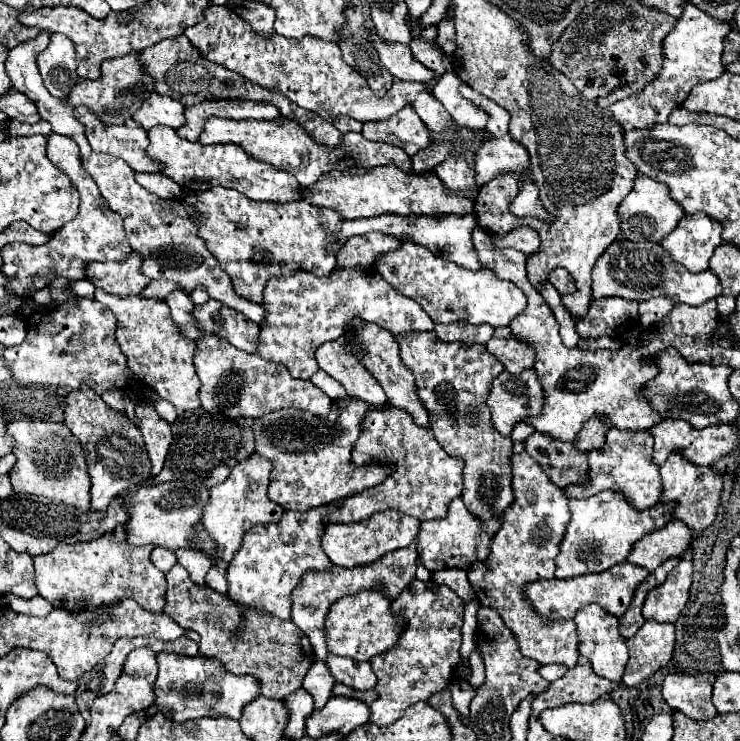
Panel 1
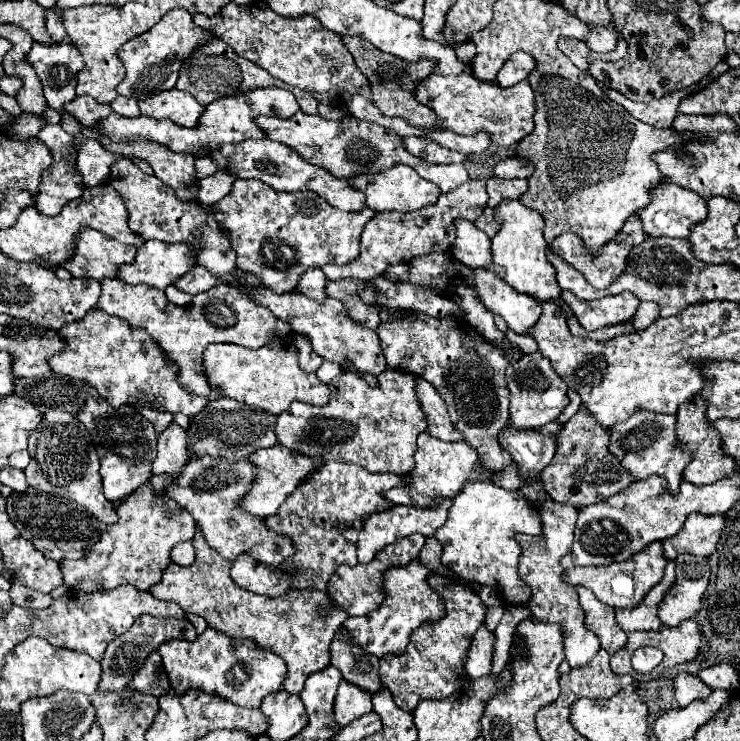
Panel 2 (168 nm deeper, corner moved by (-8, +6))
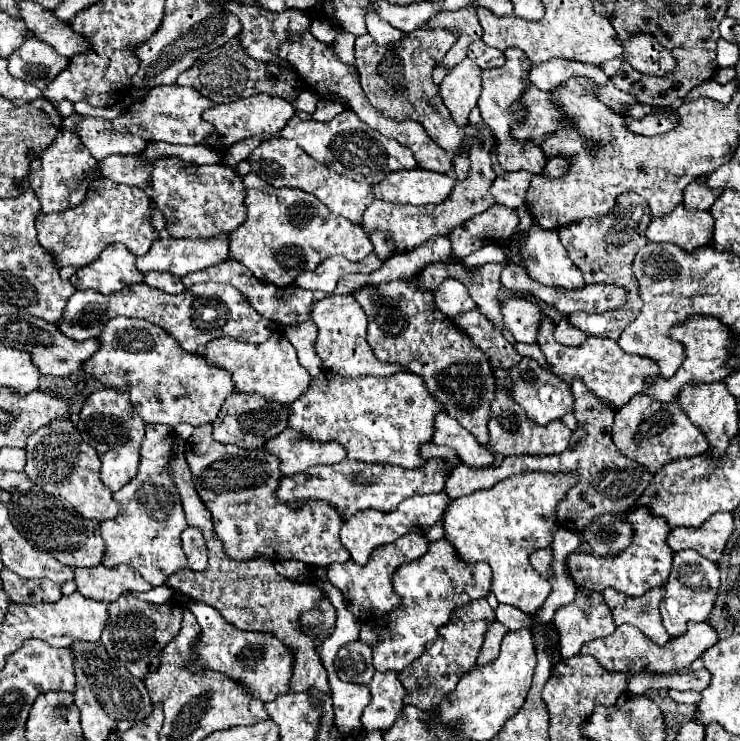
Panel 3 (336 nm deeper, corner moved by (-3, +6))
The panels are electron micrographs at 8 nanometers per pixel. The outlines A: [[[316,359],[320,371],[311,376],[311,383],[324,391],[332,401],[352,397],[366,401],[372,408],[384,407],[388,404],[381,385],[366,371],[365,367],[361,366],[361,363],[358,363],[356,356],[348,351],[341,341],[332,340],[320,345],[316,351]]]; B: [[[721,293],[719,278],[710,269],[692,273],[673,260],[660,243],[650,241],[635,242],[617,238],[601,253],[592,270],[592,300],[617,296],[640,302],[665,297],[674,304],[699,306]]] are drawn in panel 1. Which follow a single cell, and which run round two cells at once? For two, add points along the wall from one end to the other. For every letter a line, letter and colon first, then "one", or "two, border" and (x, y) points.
A: two, border (320, 370), (330, 374), (346, 390), (348, 396)
B: one

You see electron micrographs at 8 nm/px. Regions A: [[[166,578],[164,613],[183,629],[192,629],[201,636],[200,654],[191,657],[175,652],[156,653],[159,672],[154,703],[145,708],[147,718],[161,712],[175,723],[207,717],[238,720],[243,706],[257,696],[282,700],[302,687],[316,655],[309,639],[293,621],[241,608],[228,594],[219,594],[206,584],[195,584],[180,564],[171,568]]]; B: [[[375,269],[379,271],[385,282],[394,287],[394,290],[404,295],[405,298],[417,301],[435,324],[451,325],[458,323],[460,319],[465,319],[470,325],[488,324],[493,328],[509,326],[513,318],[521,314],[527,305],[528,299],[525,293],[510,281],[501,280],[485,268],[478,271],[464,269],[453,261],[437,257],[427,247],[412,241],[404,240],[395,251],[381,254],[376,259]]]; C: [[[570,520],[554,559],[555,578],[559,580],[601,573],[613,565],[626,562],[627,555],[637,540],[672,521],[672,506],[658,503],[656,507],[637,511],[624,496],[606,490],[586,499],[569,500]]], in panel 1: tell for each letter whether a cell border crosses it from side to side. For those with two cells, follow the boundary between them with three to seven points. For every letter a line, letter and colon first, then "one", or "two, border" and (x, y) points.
A: two, border (199, 654), (215, 657), (226, 670), (233, 674), (249, 674), (257, 683), (259, 695)
B: one
C: one

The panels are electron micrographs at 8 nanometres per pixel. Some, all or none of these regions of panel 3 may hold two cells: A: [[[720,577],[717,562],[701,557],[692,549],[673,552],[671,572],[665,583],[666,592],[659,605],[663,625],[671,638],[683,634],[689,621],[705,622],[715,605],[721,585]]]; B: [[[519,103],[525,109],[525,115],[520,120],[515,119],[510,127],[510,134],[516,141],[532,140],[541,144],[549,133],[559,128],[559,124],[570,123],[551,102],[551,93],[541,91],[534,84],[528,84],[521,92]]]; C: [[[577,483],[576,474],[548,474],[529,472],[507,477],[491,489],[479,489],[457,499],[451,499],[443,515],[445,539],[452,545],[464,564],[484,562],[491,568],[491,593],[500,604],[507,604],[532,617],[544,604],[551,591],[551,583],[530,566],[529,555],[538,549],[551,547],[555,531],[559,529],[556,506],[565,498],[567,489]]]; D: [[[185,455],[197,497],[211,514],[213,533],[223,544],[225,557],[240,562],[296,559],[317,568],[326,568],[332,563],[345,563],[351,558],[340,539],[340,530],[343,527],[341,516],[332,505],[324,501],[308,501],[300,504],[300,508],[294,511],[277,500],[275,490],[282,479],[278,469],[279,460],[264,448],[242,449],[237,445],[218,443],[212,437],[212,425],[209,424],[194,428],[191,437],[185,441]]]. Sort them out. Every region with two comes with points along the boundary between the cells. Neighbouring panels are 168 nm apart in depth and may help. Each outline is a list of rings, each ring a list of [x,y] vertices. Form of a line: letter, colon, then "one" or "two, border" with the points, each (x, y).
A: one
B: one
C: one
D: one

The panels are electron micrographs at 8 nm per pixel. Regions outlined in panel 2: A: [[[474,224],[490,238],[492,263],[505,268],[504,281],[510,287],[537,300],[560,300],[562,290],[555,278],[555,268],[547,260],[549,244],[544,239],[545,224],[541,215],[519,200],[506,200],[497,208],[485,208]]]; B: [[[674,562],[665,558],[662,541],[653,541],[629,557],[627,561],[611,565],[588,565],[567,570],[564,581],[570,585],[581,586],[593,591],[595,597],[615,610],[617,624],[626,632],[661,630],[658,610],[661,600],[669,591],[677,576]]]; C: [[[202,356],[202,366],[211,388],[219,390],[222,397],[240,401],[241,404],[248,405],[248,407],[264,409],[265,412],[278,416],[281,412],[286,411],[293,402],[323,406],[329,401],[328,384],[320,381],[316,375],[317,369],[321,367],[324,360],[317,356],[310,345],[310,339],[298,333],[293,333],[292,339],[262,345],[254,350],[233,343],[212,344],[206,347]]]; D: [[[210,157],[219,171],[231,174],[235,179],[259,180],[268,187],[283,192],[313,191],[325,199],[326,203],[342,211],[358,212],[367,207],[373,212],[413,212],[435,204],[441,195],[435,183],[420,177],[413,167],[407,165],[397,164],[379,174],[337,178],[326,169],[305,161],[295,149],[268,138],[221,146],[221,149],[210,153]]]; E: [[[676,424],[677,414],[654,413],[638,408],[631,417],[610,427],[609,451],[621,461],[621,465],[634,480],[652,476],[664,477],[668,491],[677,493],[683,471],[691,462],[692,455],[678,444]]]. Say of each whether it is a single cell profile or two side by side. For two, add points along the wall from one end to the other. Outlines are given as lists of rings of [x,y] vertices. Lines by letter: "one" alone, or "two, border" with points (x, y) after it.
A: two, border (496, 208), (495, 217), (499, 227), (490, 238)
B: two, border (668, 562), (661, 579), (644, 595), (638, 604), (631, 608), (618, 607), (615, 610)
C: two, border (292, 338), (299, 366), (306, 371), (315, 372)
D: two, border (349, 178), (349, 183), (364, 194), (366, 206)
E: one

